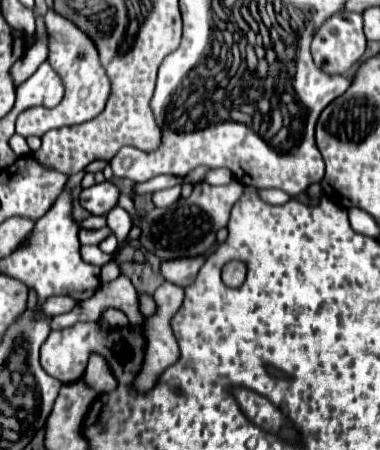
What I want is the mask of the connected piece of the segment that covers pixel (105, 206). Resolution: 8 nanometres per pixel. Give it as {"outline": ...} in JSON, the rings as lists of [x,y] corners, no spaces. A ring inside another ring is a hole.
{"outline":[[[102,182],[102,184],[94,184],[86,190],[80,192],[80,204],[90,212],[90,214],[98,214],[104,216],[108,214],[116,204],[118,204],[118,186],[112,182]]]}

